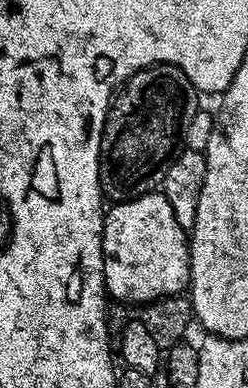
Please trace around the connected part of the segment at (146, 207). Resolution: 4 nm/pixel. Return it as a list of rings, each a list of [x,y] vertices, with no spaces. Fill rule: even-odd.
[[[155,190],[131,200],[119,200],[111,203],[105,209],[102,217],[102,261],[104,262],[106,290],[111,301],[123,300],[126,304],[145,306],[152,300],[164,300],[168,296],[178,296],[187,291],[190,282],[190,241],[188,239],[188,232],[187,229],[180,226],[180,222],[176,222],[176,214],[172,214],[172,206],[168,206],[168,198],[162,195],[161,191]]]

